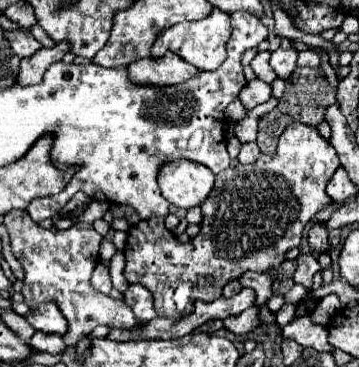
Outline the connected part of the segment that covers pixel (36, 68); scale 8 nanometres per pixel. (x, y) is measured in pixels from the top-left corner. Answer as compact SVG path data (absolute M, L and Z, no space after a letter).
M60 42L52 48L40 48L34 56L28 56L20 62L20 72L18 72L18 84L20 86L30 86L30 84L40 84L44 72L48 70L50 64L60 62L64 54L70 52L70 44Z

